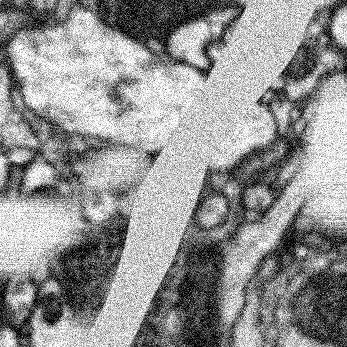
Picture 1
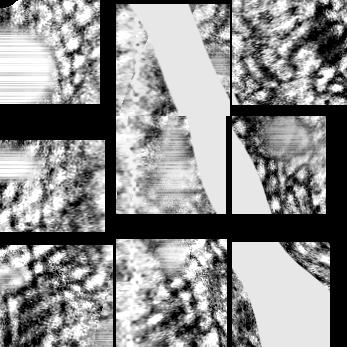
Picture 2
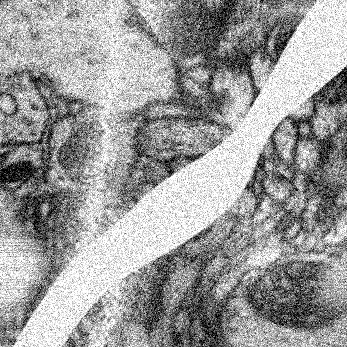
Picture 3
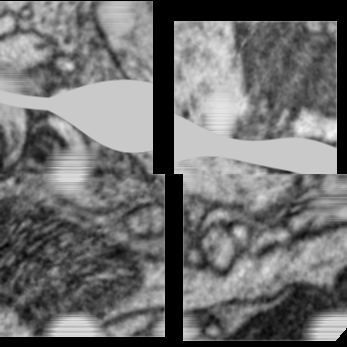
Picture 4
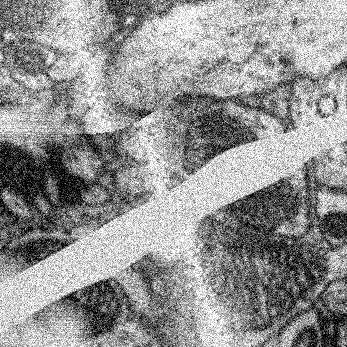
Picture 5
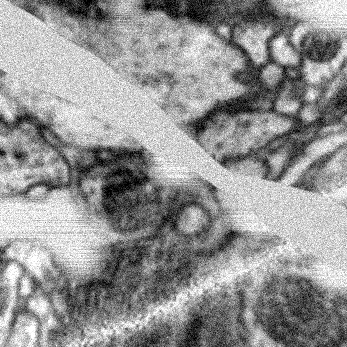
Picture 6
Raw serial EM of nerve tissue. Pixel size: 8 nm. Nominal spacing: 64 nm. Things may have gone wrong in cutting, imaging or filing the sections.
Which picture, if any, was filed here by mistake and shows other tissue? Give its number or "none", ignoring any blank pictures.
2

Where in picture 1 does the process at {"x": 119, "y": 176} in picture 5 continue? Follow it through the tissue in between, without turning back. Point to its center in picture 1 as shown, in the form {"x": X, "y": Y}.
{"x": 258, "y": 197}

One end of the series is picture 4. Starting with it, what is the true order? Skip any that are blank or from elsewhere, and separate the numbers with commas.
4, 1, 6, 3, 5

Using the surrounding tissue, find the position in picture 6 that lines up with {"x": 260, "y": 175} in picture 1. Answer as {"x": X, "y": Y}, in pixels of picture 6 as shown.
{"x": 245, "y": 148}

